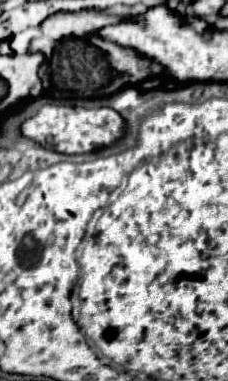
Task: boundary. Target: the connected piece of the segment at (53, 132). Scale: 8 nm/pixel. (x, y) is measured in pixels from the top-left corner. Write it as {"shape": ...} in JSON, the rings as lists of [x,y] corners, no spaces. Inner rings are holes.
{"shape":[[[45,105],[35,117],[23,123],[21,131],[25,137],[43,147],[53,147],[59,153],[95,153],[95,149],[109,147],[123,139],[125,119],[111,107],[85,109],[75,105]]]}

